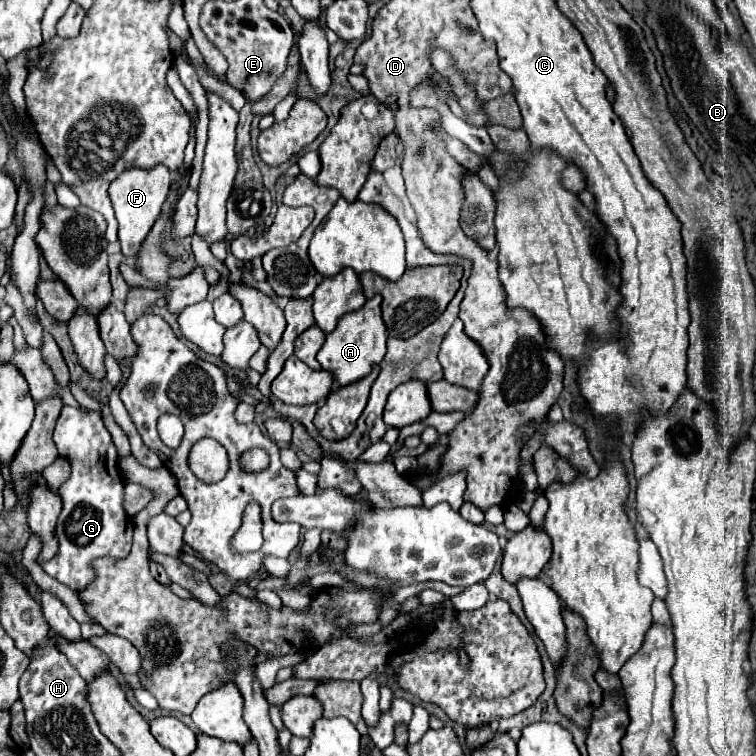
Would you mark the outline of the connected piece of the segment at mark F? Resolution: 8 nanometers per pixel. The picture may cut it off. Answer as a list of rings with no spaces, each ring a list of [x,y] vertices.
[[[156,165],[152,171],[132,167],[110,183],[108,193],[110,193],[112,205],[116,211],[116,219],[118,219],[118,239],[122,245],[122,253],[128,259],[138,255],[142,241],[146,239],[152,225],[160,217],[162,205],[166,203],[166,197],[170,191],[170,183],[172,183],[172,175],[170,175],[170,171],[166,171],[164,165]]]

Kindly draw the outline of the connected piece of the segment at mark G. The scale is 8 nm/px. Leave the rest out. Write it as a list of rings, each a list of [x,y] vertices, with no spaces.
[[[64,405],[56,421],[54,443],[60,457],[70,463],[72,475],[60,487],[62,511],[56,523],[58,555],[42,563],[42,567],[50,577],[68,585],[72,591],[82,591],[82,587],[96,579],[94,559],[124,559],[130,555],[134,525],[122,507],[124,481],[118,471],[118,453],[110,433],[102,423],[100,413],[86,407]]]

